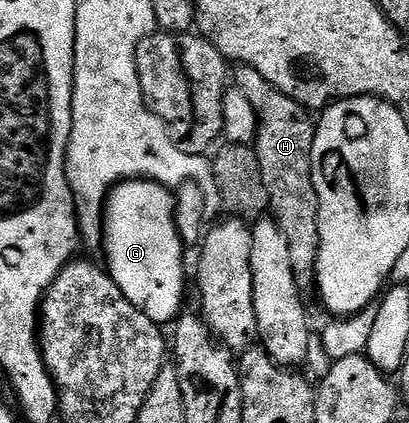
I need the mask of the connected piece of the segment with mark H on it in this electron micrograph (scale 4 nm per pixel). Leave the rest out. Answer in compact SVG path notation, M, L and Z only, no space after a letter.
M238 64L232 72L234 88L243 93L258 115L257 134L253 142L261 175L267 189L269 209L289 245L290 265L300 292L312 290L315 263L319 254L319 202L312 181L312 143L316 124L305 107L269 85L251 66Z

